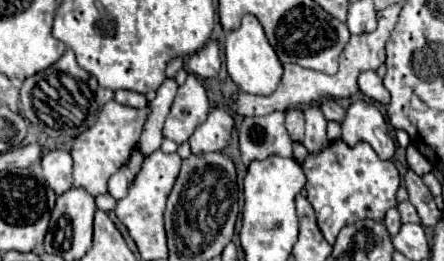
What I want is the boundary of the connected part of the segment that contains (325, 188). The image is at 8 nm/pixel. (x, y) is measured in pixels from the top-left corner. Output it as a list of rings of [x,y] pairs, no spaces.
[[[331,142],[317,156],[307,156],[303,162],[303,172],[307,176],[307,200],[317,214],[319,230],[325,240],[333,244],[343,226],[351,226],[359,220],[383,220],[385,212],[397,206],[395,192],[401,184],[399,170],[391,160],[381,160],[377,152],[361,142],[355,148],[345,142]]]

